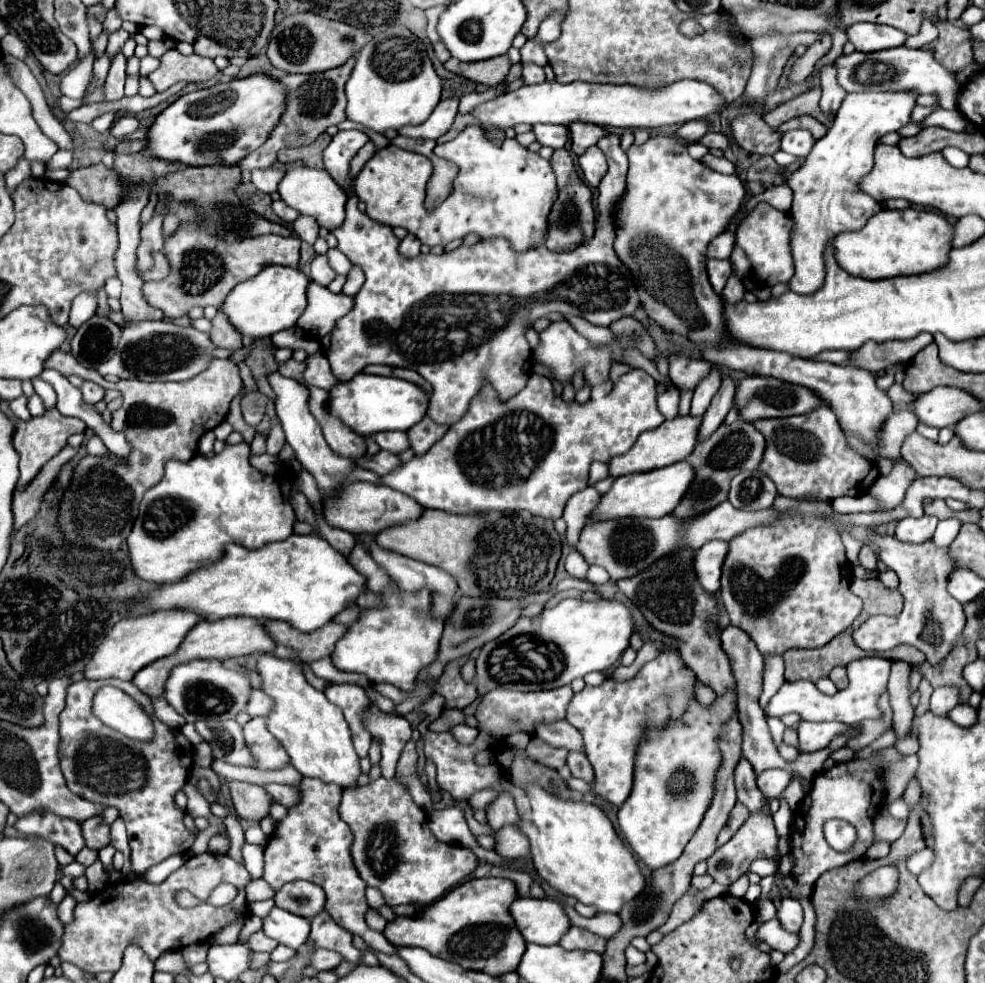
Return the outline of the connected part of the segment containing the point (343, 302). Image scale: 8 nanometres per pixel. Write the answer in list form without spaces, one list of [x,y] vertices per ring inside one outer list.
[[[310,284],[308,288],[308,306],[298,318],[298,328],[310,332],[316,338],[324,338],[336,324],[338,318],[348,314],[354,306],[354,300],[344,294],[334,294],[320,284]]]

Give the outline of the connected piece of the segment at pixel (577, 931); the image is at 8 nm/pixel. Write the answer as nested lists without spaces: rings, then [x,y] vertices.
[[[572,926],[566,938],[562,938],[560,946],[566,950],[592,950],[592,952],[602,954],[606,948],[606,938],[600,938],[588,930]]]

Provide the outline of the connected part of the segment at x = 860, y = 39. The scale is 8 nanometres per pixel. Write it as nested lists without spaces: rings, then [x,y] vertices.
[[[854,24],[848,28],[848,40],[860,52],[878,52],[894,46],[902,46],[906,34],[898,28],[884,24]]]

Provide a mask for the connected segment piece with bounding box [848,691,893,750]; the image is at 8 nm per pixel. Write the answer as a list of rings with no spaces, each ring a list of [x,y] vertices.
[[[887,691],[879,698],[878,706],[883,712],[882,720],[878,720],[878,722],[862,722],[862,734],[848,742],[850,748],[862,750],[864,746],[870,746],[882,732],[886,732],[888,728],[892,728],[893,712],[889,702],[889,693]]]

